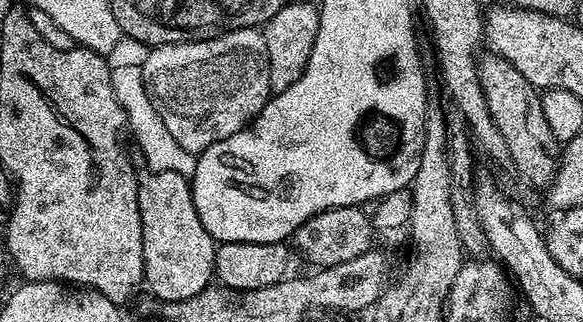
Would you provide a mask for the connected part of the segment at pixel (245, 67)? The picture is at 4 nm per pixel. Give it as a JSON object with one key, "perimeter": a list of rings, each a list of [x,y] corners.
{"perimeter":[[[257,28],[231,30],[230,32],[224,32],[222,36],[216,36],[210,40],[184,40],[181,44],[156,45],[150,51],[147,62],[141,65],[141,73],[143,74],[145,89],[151,98],[151,106],[155,106],[155,110],[159,114],[163,126],[167,126],[171,138],[175,138],[175,142],[179,142],[179,146],[183,146],[183,150],[194,154],[200,154],[203,150],[207,150],[207,146],[211,146],[215,142],[223,142],[223,138],[231,138],[231,134],[235,134],[239,130],[246,128],[261,113],[263,106],[268,102],[271,95],[268,82],[267,45],[264,41],[264,31],[258,30]]]}

